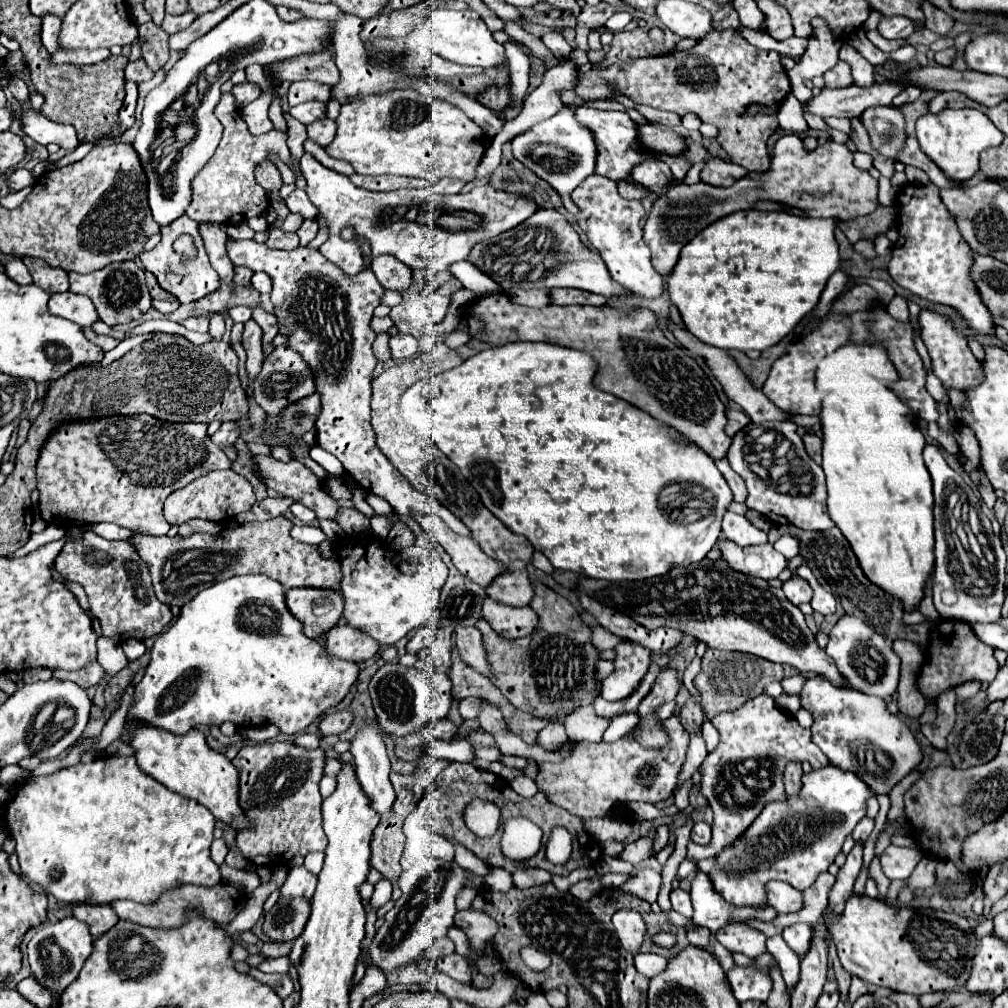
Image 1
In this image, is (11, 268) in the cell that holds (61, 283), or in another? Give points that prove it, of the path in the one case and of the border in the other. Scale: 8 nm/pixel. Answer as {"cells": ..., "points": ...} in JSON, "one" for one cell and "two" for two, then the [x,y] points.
{"cells":"two","points":[[21,258],[21,260],[26,264],[28,271],[30,271],[30,275],[33,277],[33,284]]}

